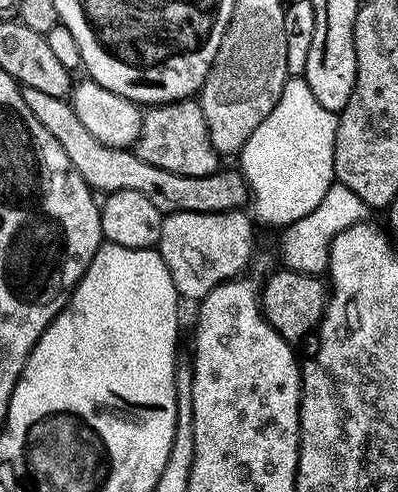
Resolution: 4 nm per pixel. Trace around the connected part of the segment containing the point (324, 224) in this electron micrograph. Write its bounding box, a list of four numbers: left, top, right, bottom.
[281,182,370,276]

